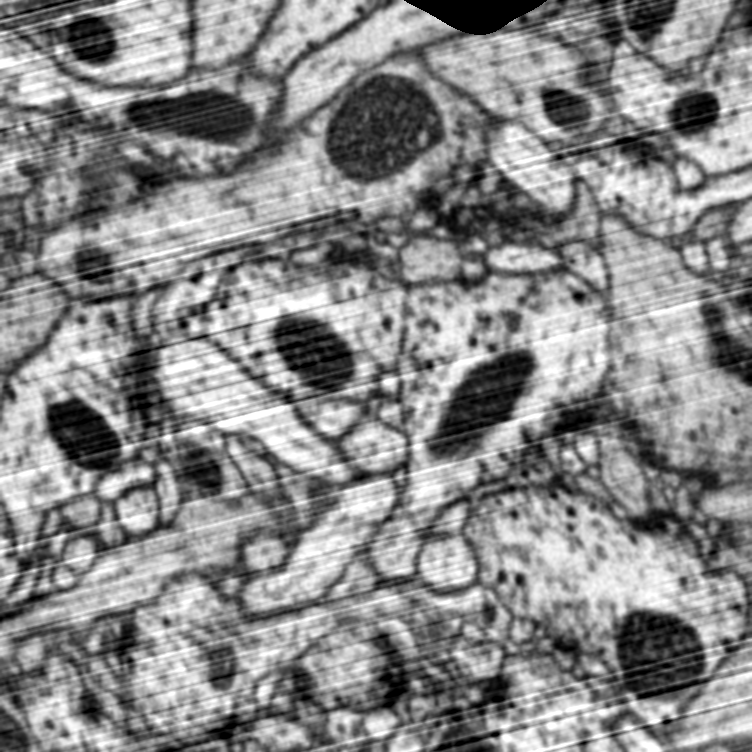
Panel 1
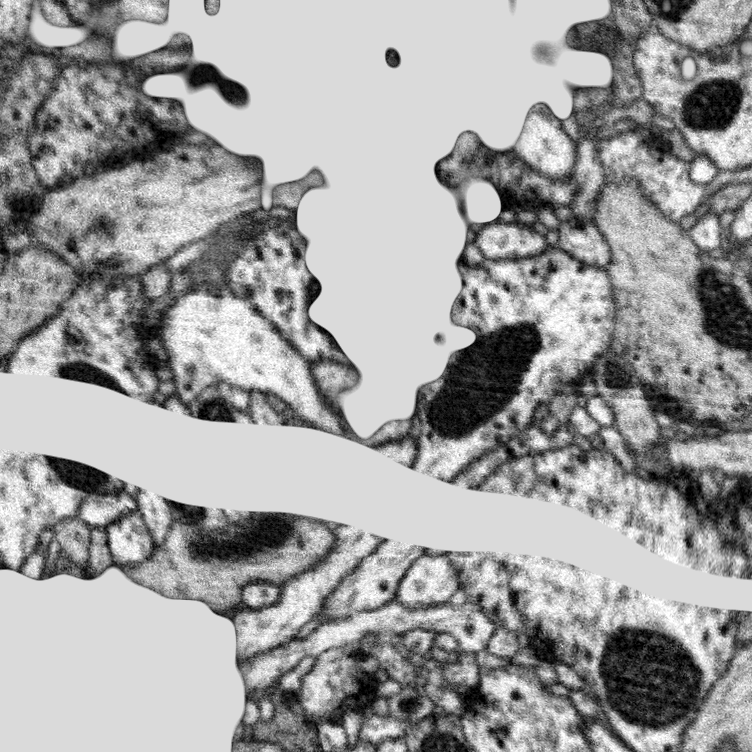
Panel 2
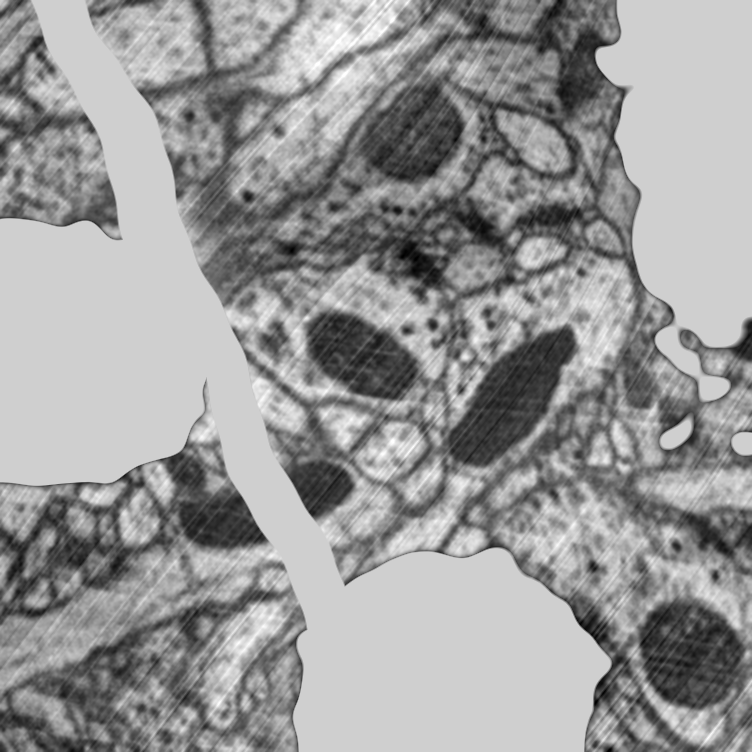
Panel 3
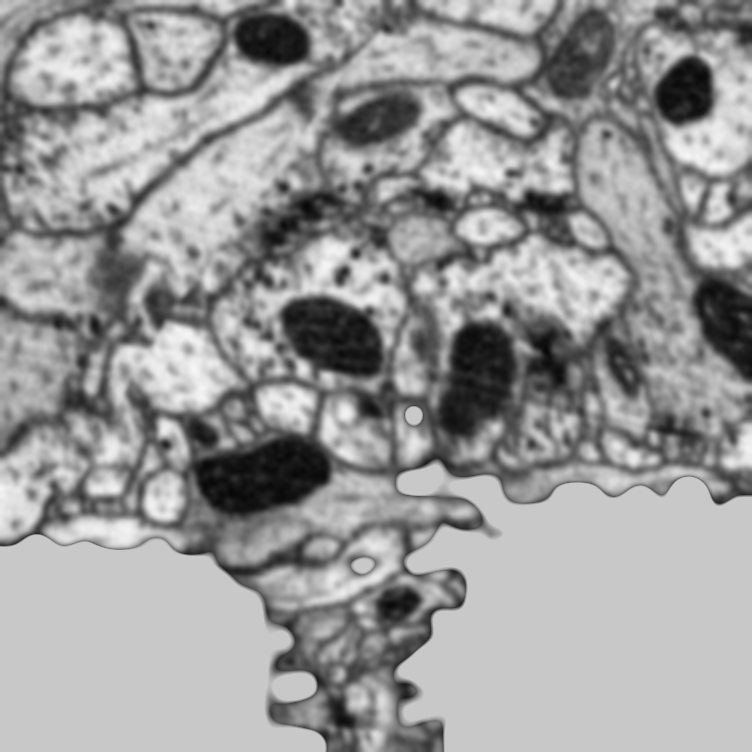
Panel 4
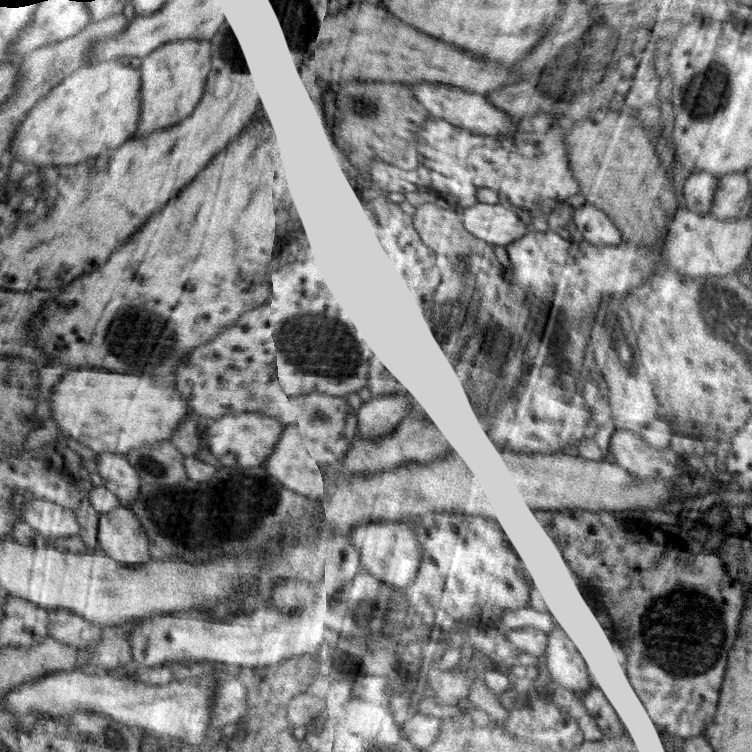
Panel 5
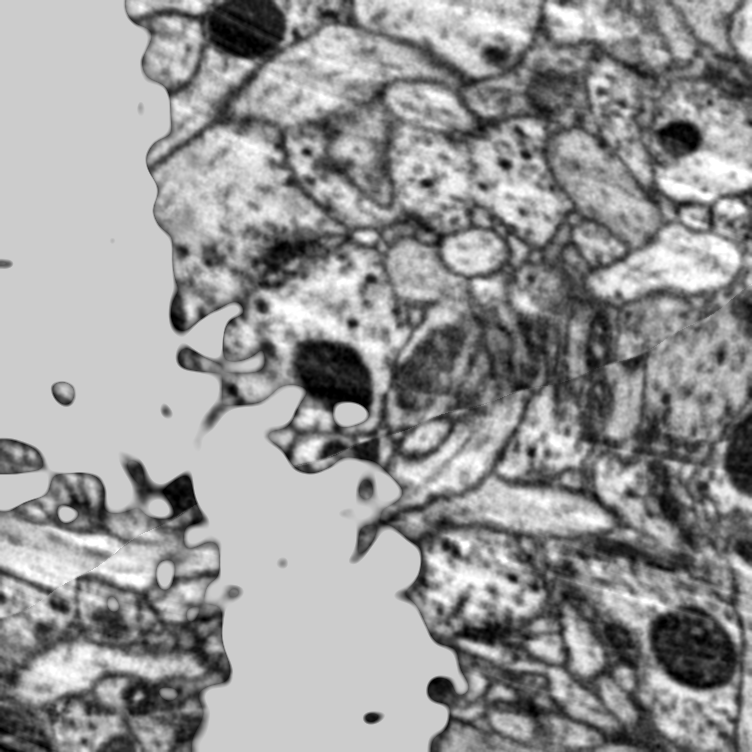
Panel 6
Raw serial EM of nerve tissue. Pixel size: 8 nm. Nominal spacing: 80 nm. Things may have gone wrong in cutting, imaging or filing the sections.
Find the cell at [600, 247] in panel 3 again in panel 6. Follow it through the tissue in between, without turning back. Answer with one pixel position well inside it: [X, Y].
[595, 243]

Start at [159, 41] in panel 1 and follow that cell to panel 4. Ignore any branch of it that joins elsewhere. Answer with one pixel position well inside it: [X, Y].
[82, 59]

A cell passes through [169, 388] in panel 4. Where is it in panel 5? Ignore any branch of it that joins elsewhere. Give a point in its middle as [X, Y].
[115, 412]

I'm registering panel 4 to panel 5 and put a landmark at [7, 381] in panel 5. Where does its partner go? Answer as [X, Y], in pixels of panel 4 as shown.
[52, 351]

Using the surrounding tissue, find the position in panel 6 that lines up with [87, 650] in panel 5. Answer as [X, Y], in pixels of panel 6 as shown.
[116, 618]

